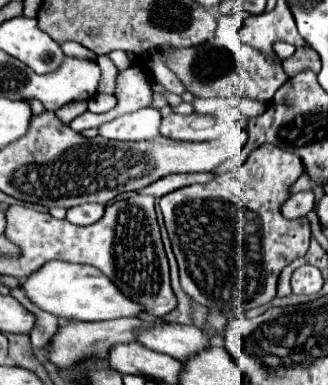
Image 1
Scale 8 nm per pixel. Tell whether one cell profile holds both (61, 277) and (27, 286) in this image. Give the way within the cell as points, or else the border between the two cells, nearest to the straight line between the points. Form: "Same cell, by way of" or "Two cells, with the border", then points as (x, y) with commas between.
Same cell, by way of (45, 288)

